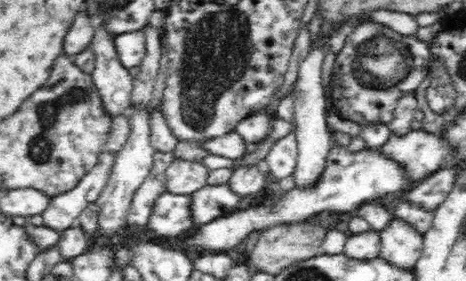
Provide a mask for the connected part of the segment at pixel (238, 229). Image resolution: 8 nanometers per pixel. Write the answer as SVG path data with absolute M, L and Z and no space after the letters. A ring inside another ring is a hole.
M329 130L330 137L327 165L318 181L311 189L292 189L282 196L279 202L266 200L264 205L256 208L238 210L224 217L218 217L209 223L195 227L193 237L187 238L184 245L192 250L230 250L241 243L255 229L266 228L268 224L275 221L307 222L311 215L316 215L324 210L328 211L351 211L358 208L360 204L368 202L373 198L382 198L388 194L396 193L402 195L408 188L412 188L417 182L409 175L409 169L402 164L392 153L384 151L381 147L368 147L354 152L344 146L336 144L338 132Z

